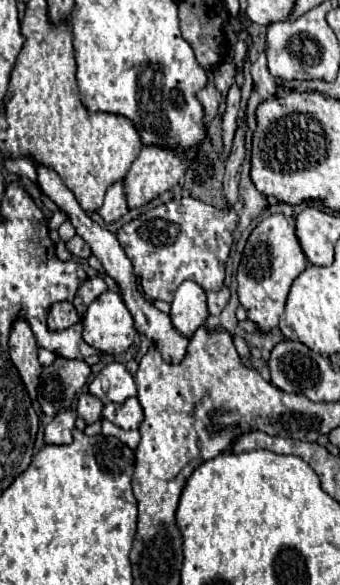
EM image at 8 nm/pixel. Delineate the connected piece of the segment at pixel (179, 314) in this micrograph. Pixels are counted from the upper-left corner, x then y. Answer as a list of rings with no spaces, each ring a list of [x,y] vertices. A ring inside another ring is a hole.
[[[185,280],[175,292],[169,316],[171,316],[173,326],[183,336],[191,336],[209,316],[205,290],[197,282]]]

